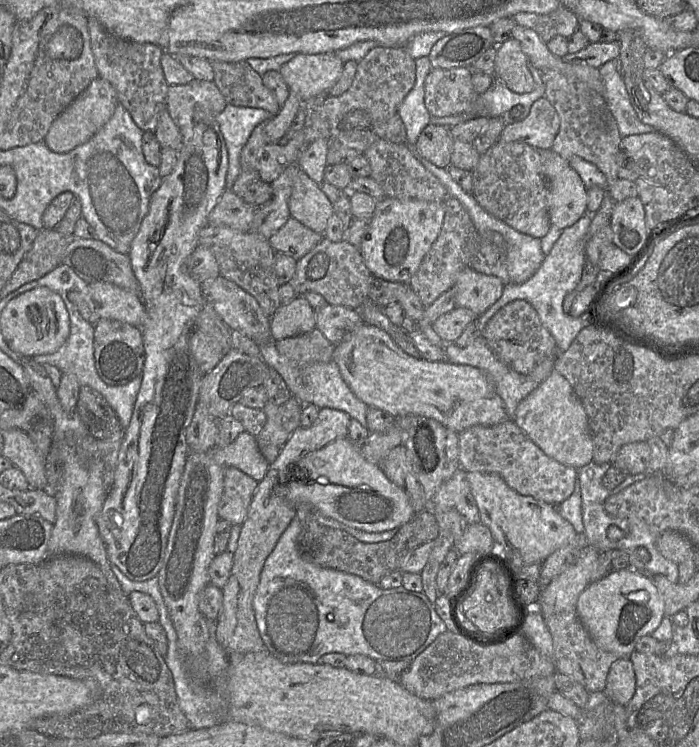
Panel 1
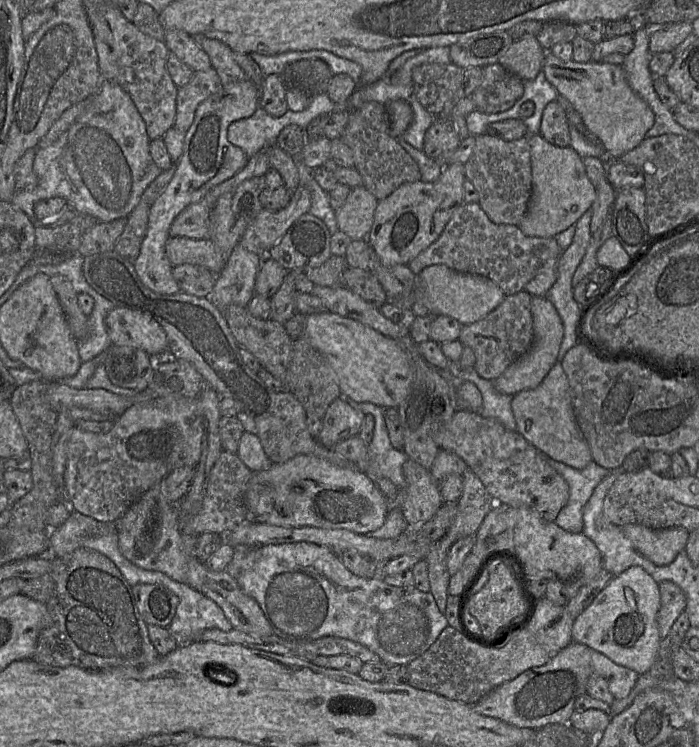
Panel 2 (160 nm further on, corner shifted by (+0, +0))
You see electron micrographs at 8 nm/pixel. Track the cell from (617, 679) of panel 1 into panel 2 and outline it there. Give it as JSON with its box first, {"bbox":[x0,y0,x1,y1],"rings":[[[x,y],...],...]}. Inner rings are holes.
{"bbox":[472,642,640,730],"rings":[[[571,642],[556,654],[551,654],[545,665],[528,669],[515,679],[501,684],[472,707],[479,714],[497,718],[519,728],[537,730],[549,724],[569,723],[576,699],[587,693],[586,685],[591,675],[605,678],[609,691],[617,700],[630,694],[640,676],[634,670],[614,663],[587,645]]]}

